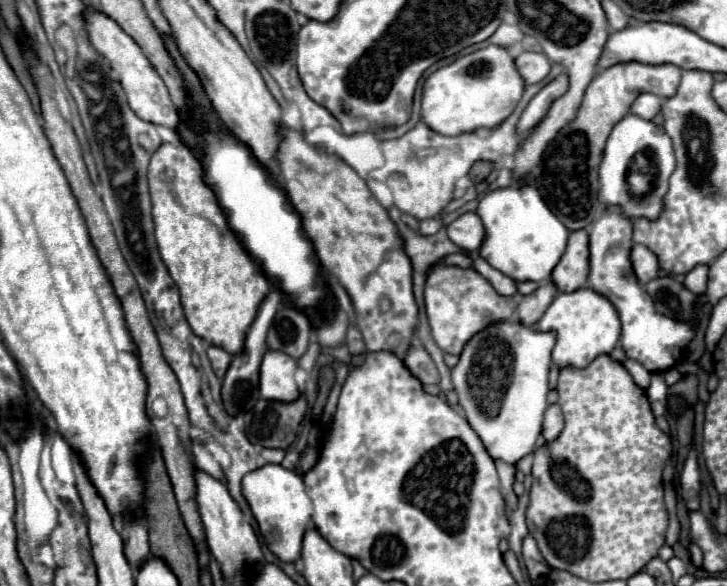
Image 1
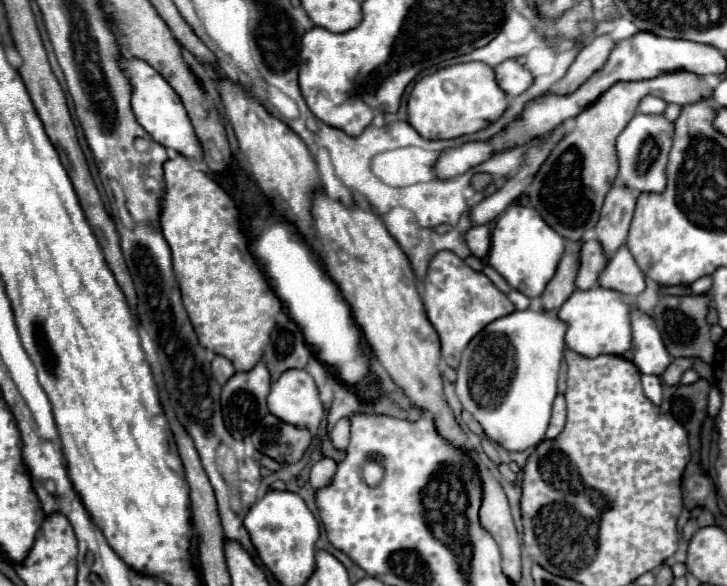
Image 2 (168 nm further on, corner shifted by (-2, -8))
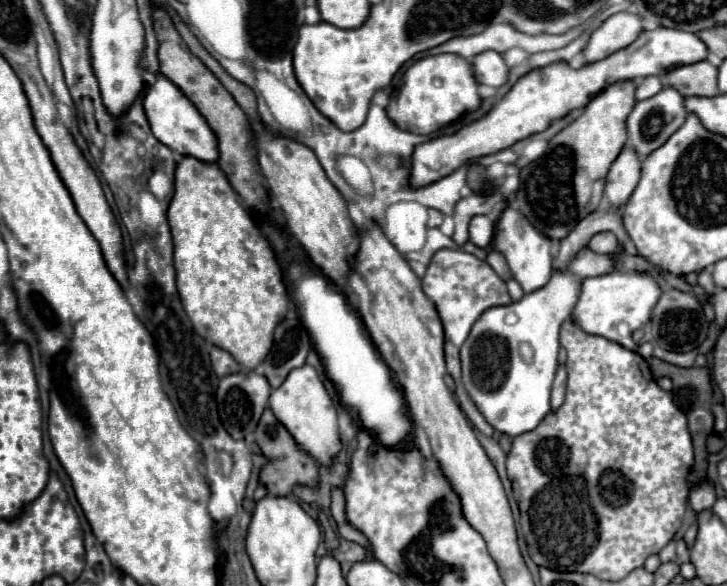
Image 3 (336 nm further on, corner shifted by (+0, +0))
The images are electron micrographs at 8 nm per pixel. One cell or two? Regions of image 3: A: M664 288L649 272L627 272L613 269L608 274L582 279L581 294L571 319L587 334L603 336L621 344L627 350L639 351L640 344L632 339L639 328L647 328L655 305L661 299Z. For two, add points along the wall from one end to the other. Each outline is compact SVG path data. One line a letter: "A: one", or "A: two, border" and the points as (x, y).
A: one

